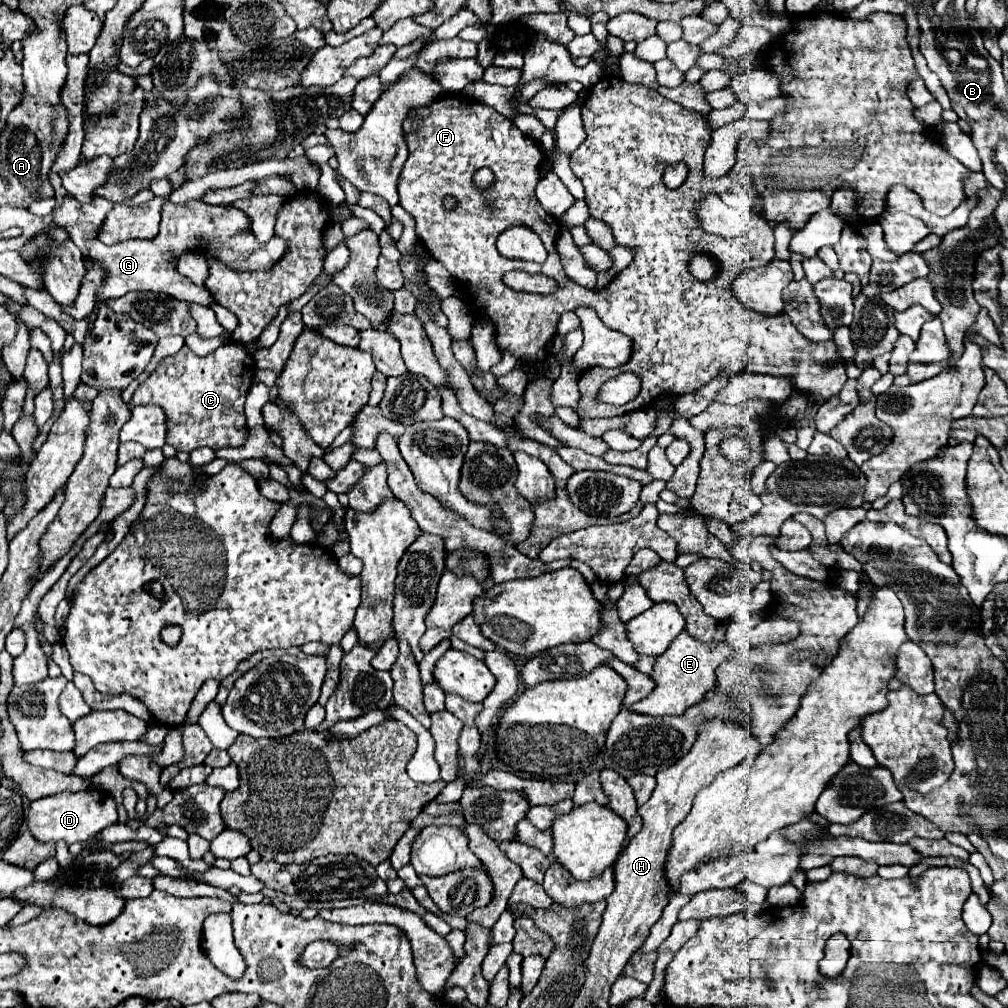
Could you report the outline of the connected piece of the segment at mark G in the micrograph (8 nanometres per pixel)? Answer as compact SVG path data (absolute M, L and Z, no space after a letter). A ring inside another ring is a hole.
M165 199L161 207L161 229L159 235L151 241L143 239L129 239L129 241L119 241L115 245L103 245L97 239L87 241L87 253L85 261L89 261L89 267L95 263L105 267L105 277L103 285L97 291L97 301L107 301L111 297L121 297L129 291L159 291L167 293L175 299L199 304L209 307L215 303L211 293L205 287L195 285L193 281L177 273L177 269L169 263L171 257L181 257L183 251L197 249L189 247L189 243L201 243L209 245L203 249L203 255L217 255L217 259L225 263L229 268L236 271L267 271L277 263L277 259L285 253L285 241L273 237L267 245L259 245L255 241L253 233L247 233L247 215L239 209L227 209L223 205L207 205L203 201L193 201L187 205L175 205ZM197 289L197 293L195 293ZM191 291L191 297L190 297ZM196 299L196 300L191 300Z

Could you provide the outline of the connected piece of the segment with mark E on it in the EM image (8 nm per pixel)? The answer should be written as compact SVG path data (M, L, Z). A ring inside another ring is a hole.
M681 631L669 649L657 657L653 673L649 675L655 681L655 689L649 697L627 707L631 713L663 717L663 715L683 715L691 705L699 703L705 693L715 685L713 673L723 663L723 659L731 659L735 651L727 643L701 643L693 639L687 631Z

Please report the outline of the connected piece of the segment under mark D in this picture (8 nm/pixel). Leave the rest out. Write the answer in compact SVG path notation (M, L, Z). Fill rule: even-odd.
M93 787L85 791L77 791L77 793L67 791L61 795L33 801L29 805L29 813L25 821L27 821L31 835L37 841L43 841L43 843L65 841L67 845L71 845L71 843L89 841L101 829L117 823L117 805L113 803L113 799L109 799L109 795L105 795L105 791L97 791Z

